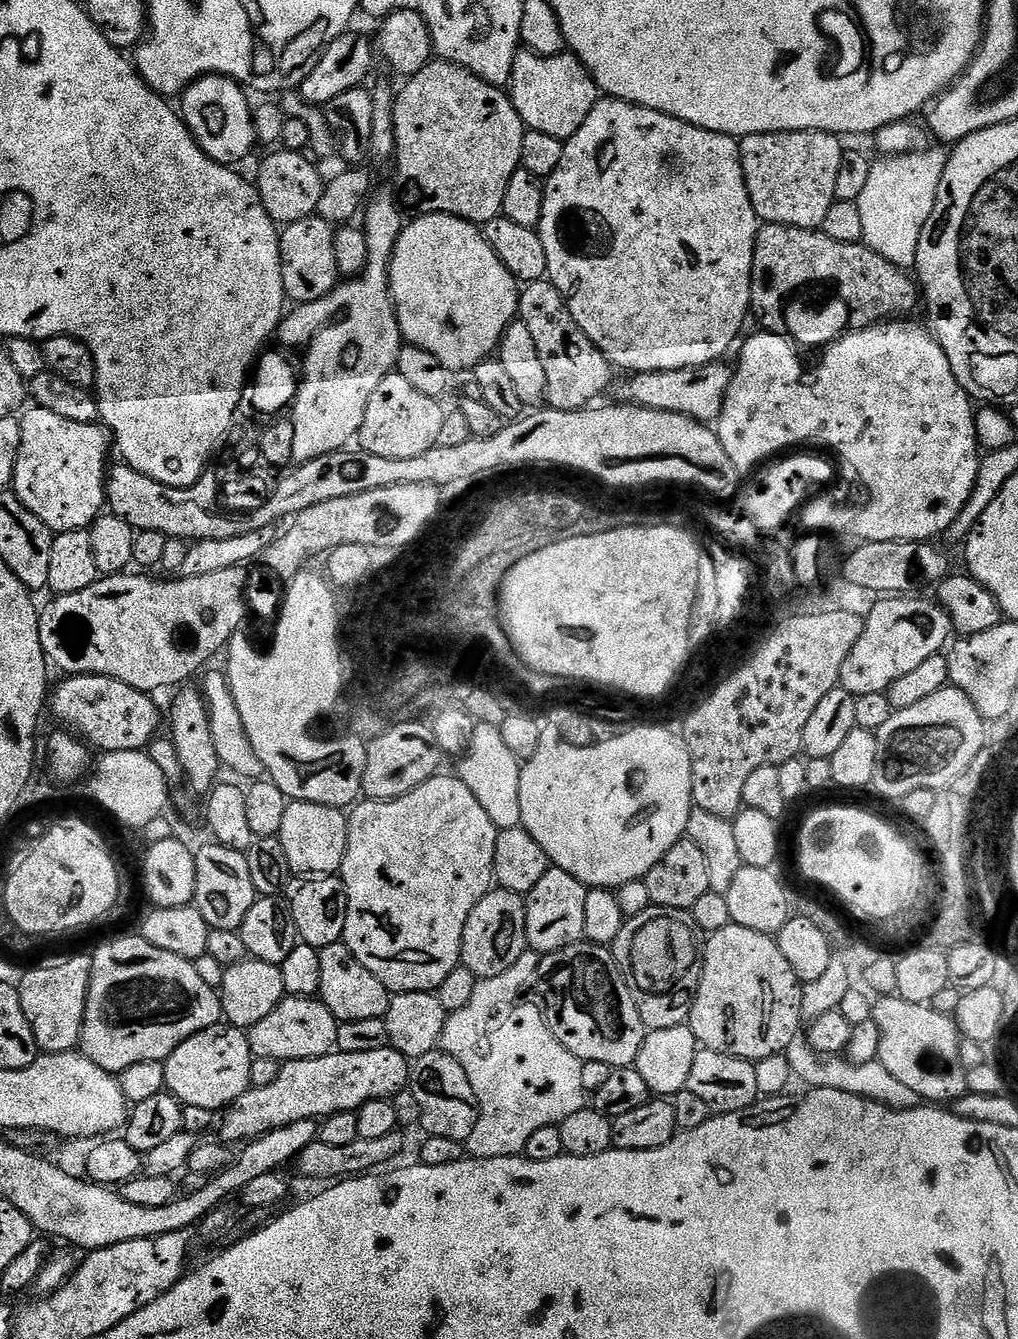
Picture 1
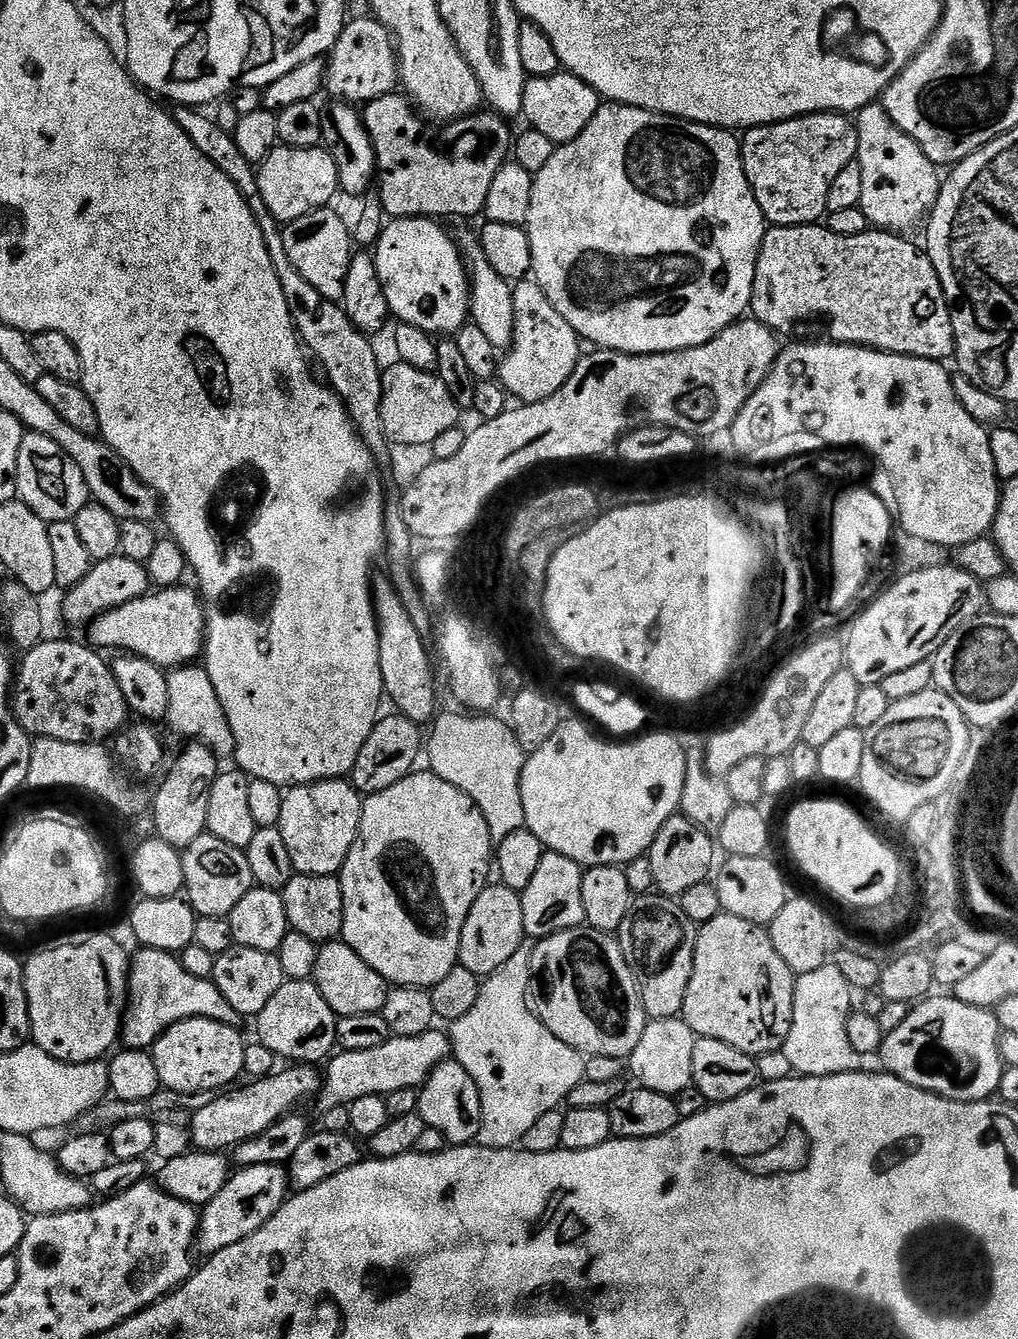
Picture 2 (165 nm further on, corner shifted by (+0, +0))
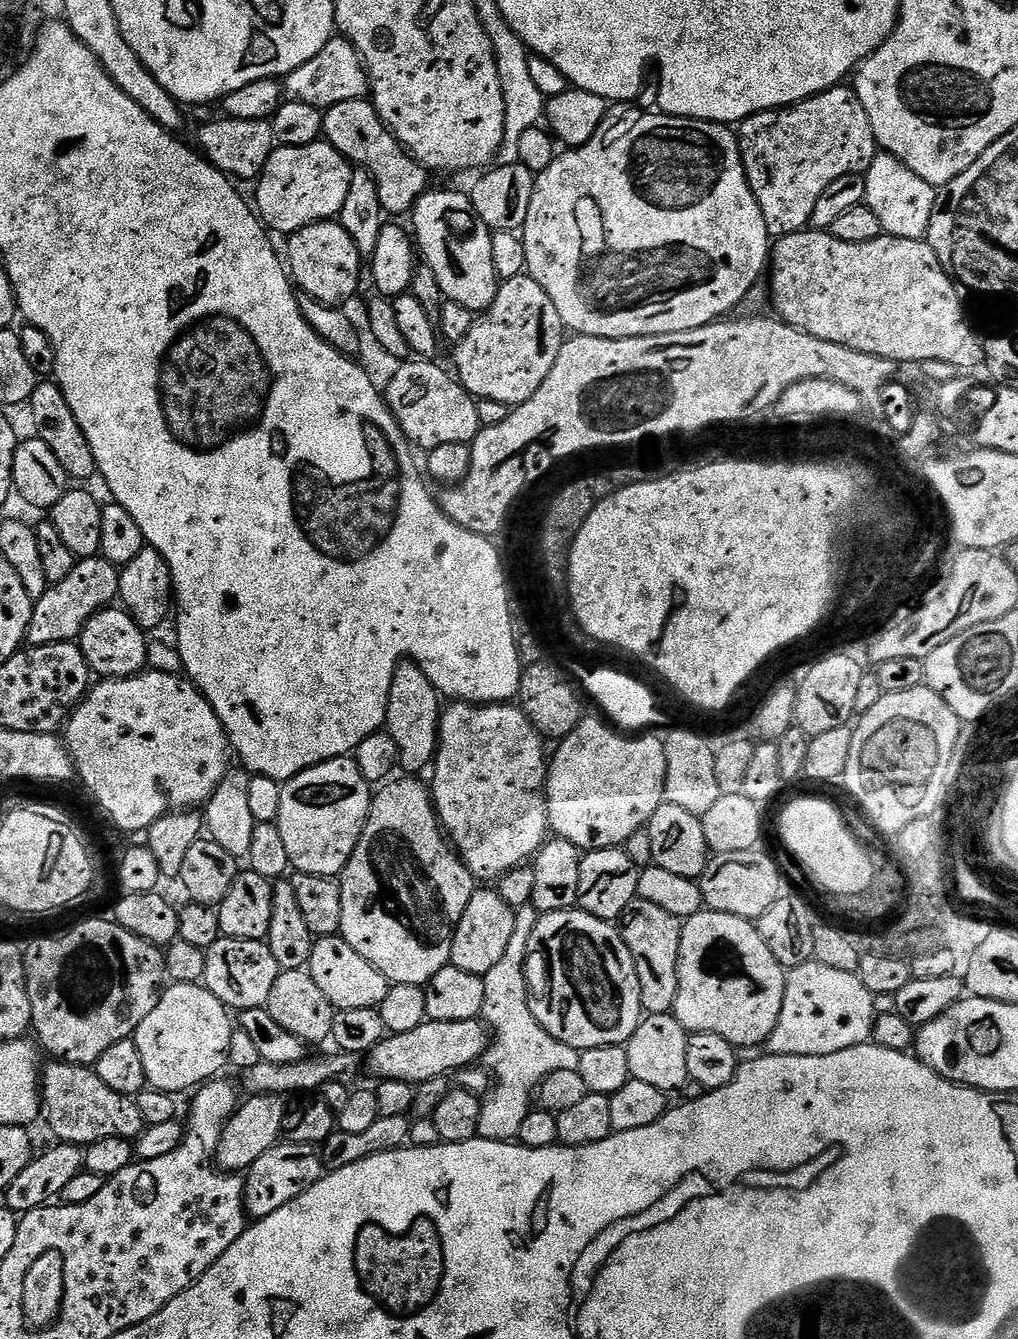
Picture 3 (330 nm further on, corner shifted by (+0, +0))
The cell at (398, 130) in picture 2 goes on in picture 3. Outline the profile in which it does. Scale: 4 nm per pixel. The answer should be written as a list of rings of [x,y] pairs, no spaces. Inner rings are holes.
[[[365,98],[363,100],[351,100],[350,102],[338,102],[338,106],[327,109],[323,113],[322,136],[330,146],[334,146],[334,150],[338,150],[346,157],[349,164],[368,172],[374,178],[374,182],[378,186],[378,198],[380,199],[381,209],[387,215],[388,212],[392,215],[389,217],[400,218],[396,216],[402,215],[403,212],[404,215],[411,213],[413,206],[416,204],[416,199],[429,191],[429,169],[424,168],[413,156],[408,155],[404,145],[384,125],[384,120],[378,114],[378,110],[372,104],[371,99]]]

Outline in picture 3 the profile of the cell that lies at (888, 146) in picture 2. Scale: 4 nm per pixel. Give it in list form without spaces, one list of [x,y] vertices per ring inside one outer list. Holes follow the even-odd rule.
[[[878,154],[870,162],[867,172],[863,173],[866,182],[864,204],[878,218],[883,235],[894,238],[923,240],[927,237],[932,213],[936,211],[937,189],[930,182],[918,178],[898,158],[887,154]]]

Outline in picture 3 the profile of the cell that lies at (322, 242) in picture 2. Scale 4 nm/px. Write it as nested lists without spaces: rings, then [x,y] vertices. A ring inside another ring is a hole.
[[[335,219],[320,220],[316,224],[311,224],[302,230],[291,233],[287,240],[288,256],[286,252],[286,268],[294,281],[295,287],[303,295],[309,296],[312,300],[317,300],[319,304],[330,304],[333,306],[341,306],[348,299],[357,295],[362,257],[358,246],[354,246],[354,238],[350,238],[350,234],[346,234],[346,230],[339,222]]]

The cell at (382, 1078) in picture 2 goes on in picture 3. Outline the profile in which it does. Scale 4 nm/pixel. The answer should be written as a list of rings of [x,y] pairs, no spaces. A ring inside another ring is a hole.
[[[479,1019],[466,1022],[428,1020],[406,1034],[388,1034],[378,1046],[367,1053],[366,1068],[380,1080],[401,1080],[418,1086],[430,1078],[448,1076],[461,1068],[475,1065],[488,1051],[490,1032]]]

